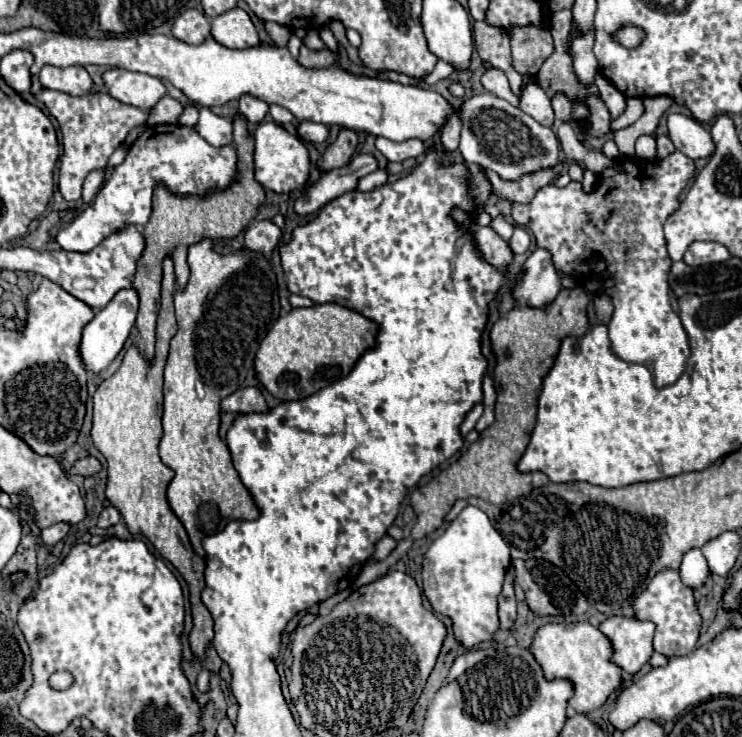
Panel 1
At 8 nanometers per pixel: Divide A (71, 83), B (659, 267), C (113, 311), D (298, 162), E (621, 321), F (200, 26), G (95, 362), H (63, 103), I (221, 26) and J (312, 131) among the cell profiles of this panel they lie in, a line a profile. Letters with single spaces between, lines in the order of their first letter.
A
B E
C G
D
F
H
I
J

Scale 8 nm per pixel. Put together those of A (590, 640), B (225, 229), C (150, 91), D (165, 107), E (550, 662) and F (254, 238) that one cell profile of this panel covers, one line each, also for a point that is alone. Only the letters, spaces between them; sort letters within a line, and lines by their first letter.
A E
B
C
D
F

